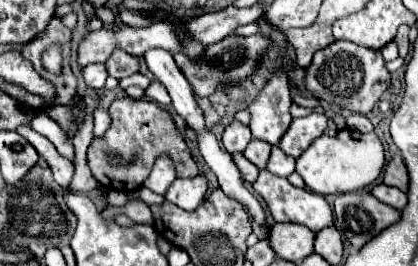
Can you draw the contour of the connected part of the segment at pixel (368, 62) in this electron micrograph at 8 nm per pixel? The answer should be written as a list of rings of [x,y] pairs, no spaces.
[[[333,41],[325,49],[317,51],[309,69],[305,71],[305,87],[331,105],[355,113],[369,113],[391,85],[391,75],[385,67],[381,51],[373,51],[351,41]]]

